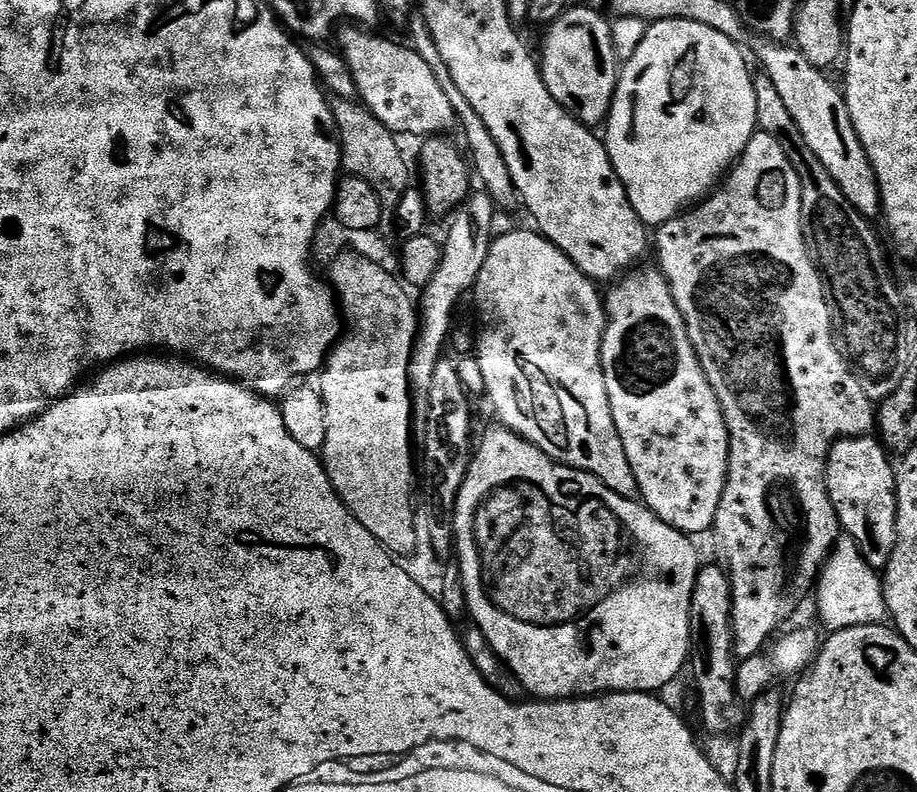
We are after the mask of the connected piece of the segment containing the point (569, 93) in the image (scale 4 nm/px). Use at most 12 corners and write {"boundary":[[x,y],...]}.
{"boundary":[[569,7],[538,63],[575,120],[607,121],[618,57],[609,17]]}

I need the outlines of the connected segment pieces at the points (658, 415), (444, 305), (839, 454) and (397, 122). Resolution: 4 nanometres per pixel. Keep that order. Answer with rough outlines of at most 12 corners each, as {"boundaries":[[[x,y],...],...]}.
{"boundaries":[[[655,267],[606,292],[600,365],[638,496],[712,528],[722,406]],[[476,190],[451,213],[441,261],[418,300],[408,367],[415,419],[434,370],[456,303],[488,257],[498,208]],[[840,437],[827,494],[864,560],[896,545],[896,476],[875,437]],[[344,26],[359,99],[395,133],[457,127],[425,59]]]}

